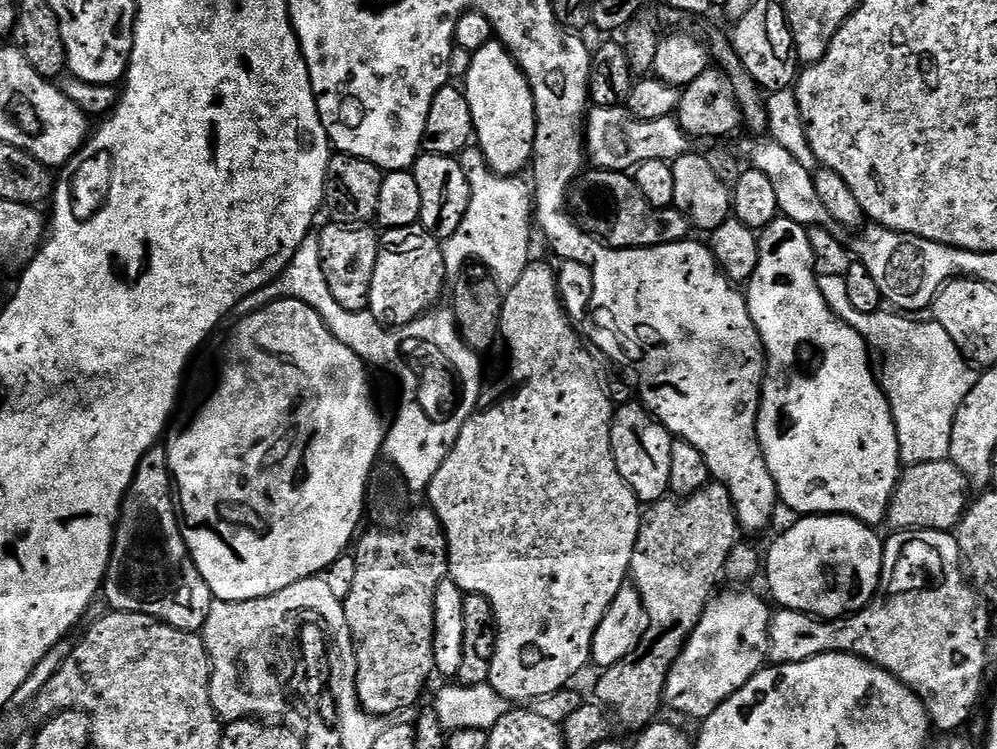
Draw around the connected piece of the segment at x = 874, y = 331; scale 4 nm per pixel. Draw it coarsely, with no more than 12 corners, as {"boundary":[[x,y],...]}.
{"boundary":[[827,305],[884,365],[905,465],[948,459],[977,369],[931,319]]}

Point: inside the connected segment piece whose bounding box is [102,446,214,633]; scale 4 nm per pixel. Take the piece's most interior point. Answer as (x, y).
(151, 572)

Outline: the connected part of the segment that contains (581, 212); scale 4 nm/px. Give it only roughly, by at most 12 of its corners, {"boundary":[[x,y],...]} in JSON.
{"boundary":[[588,170],[570,208],[610,248],[689,239],[675,206],[655,208],[626,172]]}

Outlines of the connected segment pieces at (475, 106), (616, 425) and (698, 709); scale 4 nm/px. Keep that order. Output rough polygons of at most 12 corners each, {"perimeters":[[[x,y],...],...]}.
{"perimeters":[[[497,39],[472,53],[462,91],[491,172],[532,162],[530,82]],[[643,403],[612,414],[618,474],[641,505],[669,495],[673,435]],[[721,591],[668,669],[663,703],[696,722],[768,660],[773,609]]]}

